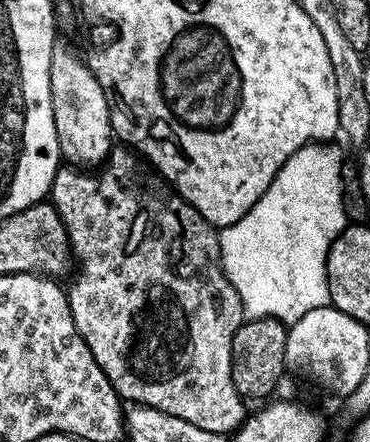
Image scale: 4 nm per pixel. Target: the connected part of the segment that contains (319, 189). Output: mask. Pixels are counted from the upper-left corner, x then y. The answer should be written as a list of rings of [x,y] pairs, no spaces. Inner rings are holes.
[[[310,142],[305,147],[300,148],[299,151],[293,152],[291,158],[287,158],[287,162],[281,167],[279,174],[271,182],[269,189],[263,194],[263,198],[259,198],[259,202],[255,202],[255,206],[251,206],[251,210],[247,214],[243,214],[243,218],[239,218],[239,222],[220,229],[221,266],[225,270],[225,277],[239,294],[241,309],[244,310],[246,317],[250,320],[258,320],[259,318],[270,316],[288,326],[299,322],[299,318],[303,318],[303,314],[307,314],[316,308],[324,308],[329,304],[329,287],[327,286],[327,254],[329,253],[329,245],[335,242],[335,238],[347,226],[343,202],[341,201],[341,166],[343,157],[341,157],[341,152],[335,145],[336,143],[333,142]]]

